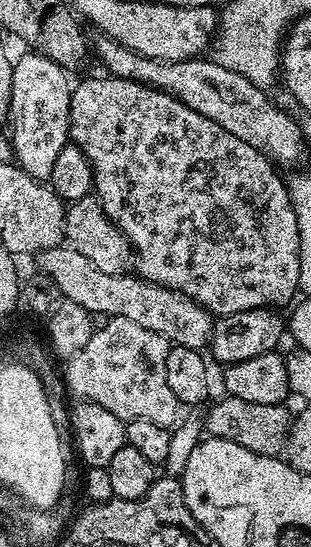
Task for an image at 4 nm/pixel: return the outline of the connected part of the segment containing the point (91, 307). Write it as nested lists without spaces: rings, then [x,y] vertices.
[[[60,245],[38,252],[37,263],[47,276],[57,281],[57,287],[68,302],[81,305],[92,315],[103,313],[102,316],[105,317],[126,317],[142,327],[163,334],[176,346],[202,350],[210,342],[215,322],[212,314],[191,298],[185,298],[179,291],[157,286],[131,273],[104,273],[97,265],[93,265],[93,261],[89,261],[89,257],[81,257],[81,253],[77,253],[77,249],[70,245]]]

